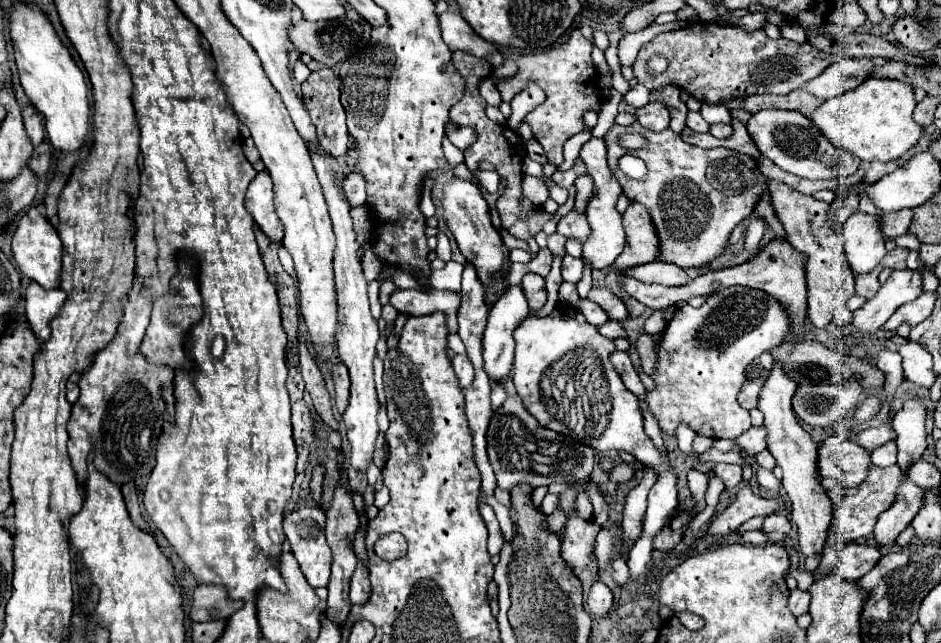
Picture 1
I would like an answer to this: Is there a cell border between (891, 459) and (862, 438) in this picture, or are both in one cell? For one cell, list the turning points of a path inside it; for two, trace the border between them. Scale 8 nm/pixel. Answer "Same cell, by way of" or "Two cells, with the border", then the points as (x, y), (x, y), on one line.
Two cells, with the border (870, 454), (873, 451), (876, 451), (877, 447), (880, 447), (882, 444), (888, 443), (890, 440), (895, 440)

